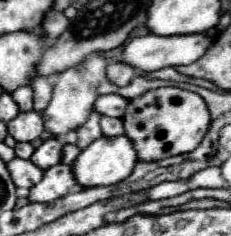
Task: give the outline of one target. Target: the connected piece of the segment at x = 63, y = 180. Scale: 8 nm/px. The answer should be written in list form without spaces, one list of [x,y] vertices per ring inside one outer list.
[[[56,164],[48,170],[44,170],[44,176],[34,188],[28,192],[30,202],[54,202],[70,192],[70,188],[76,184],[70,166],[66,164]]]

